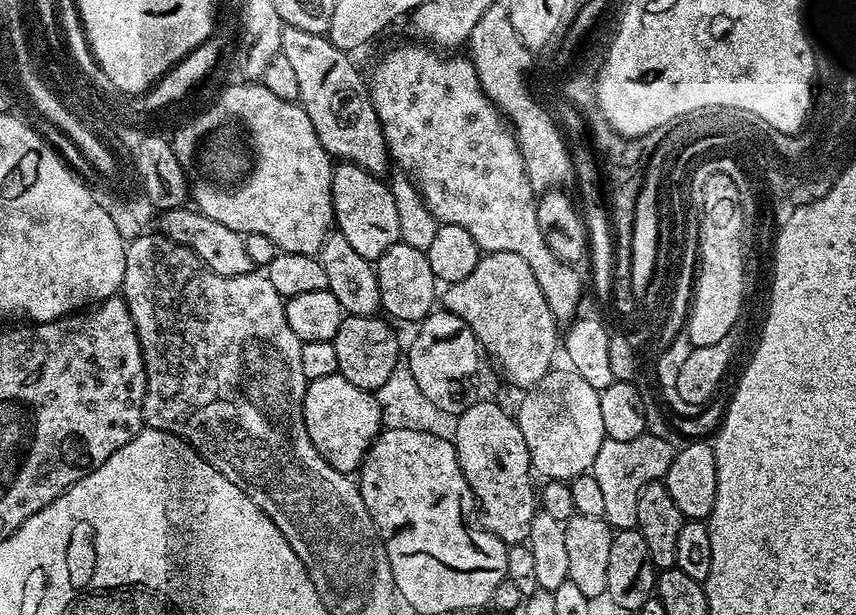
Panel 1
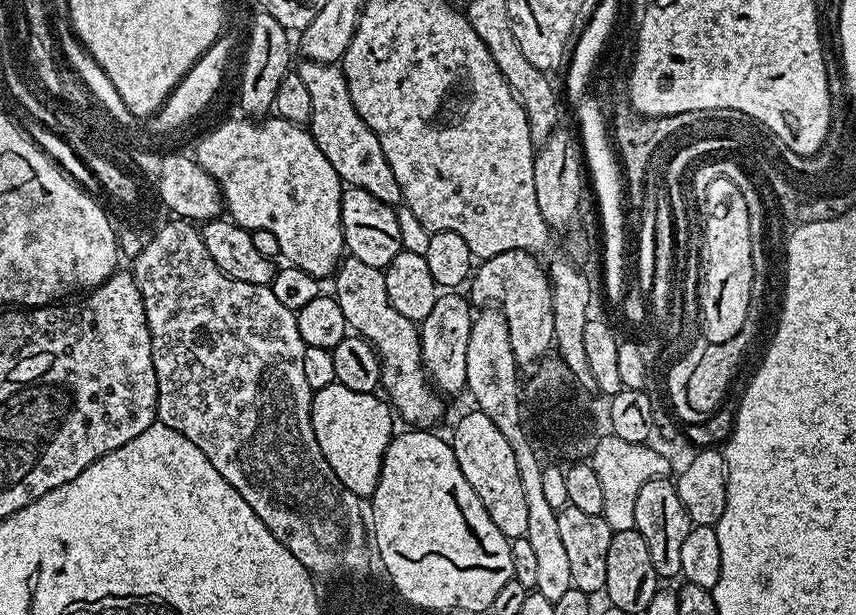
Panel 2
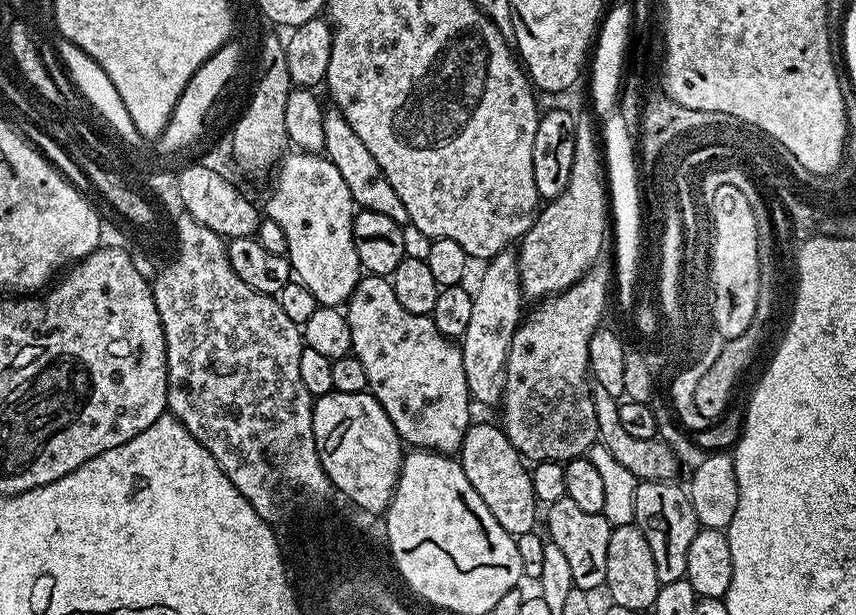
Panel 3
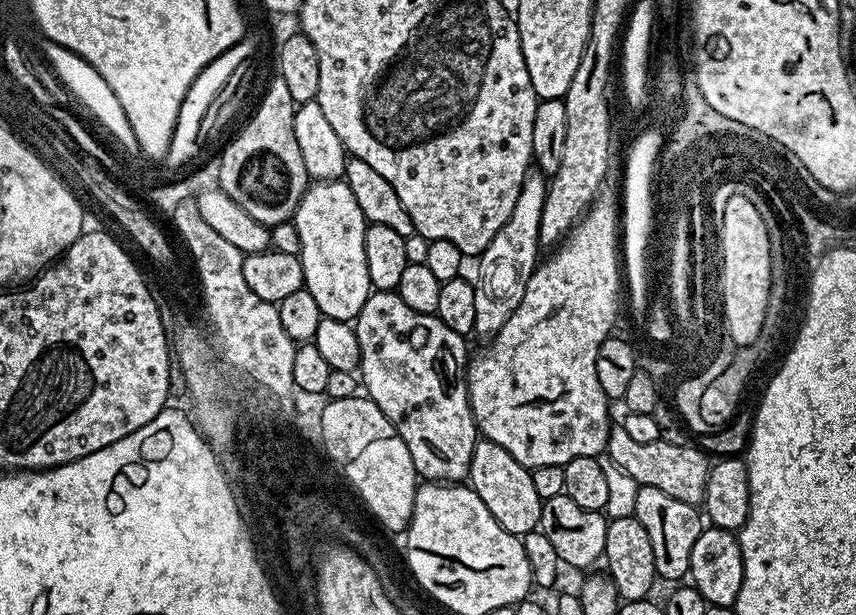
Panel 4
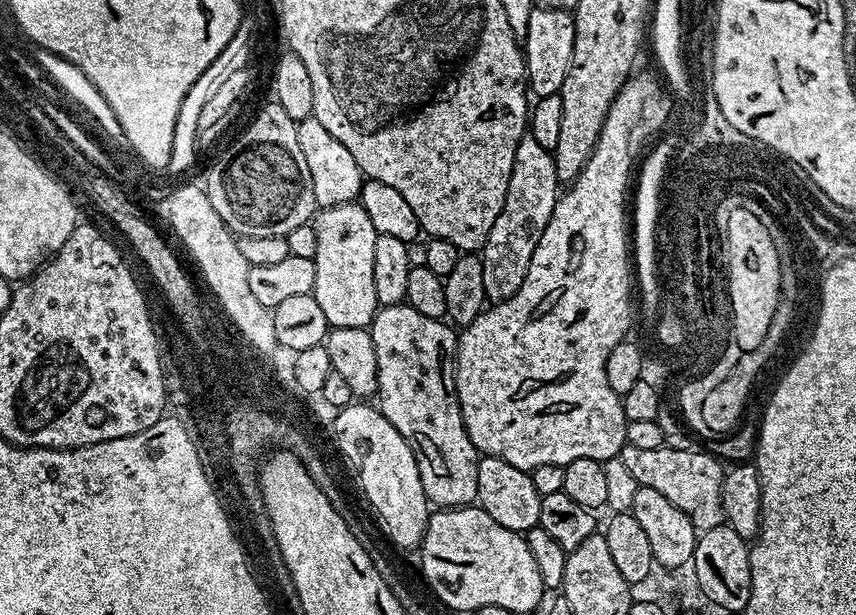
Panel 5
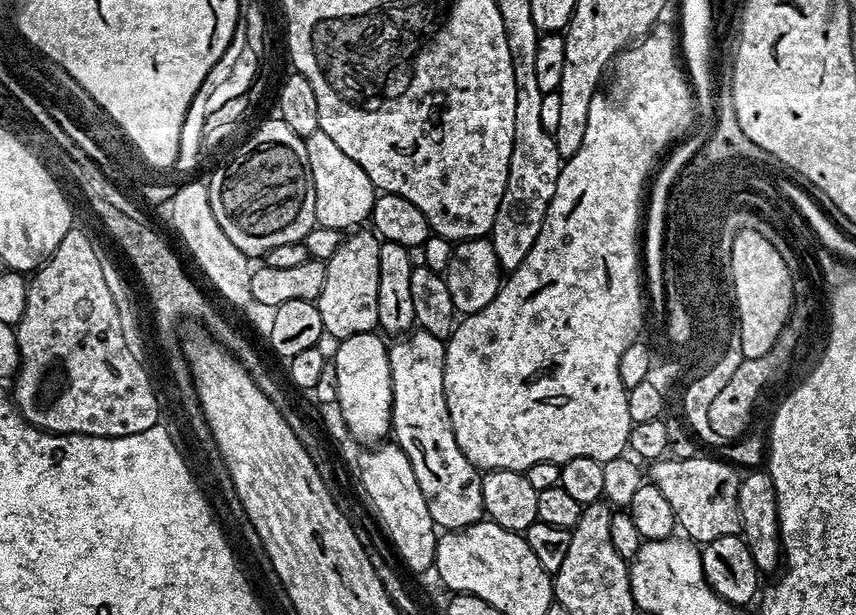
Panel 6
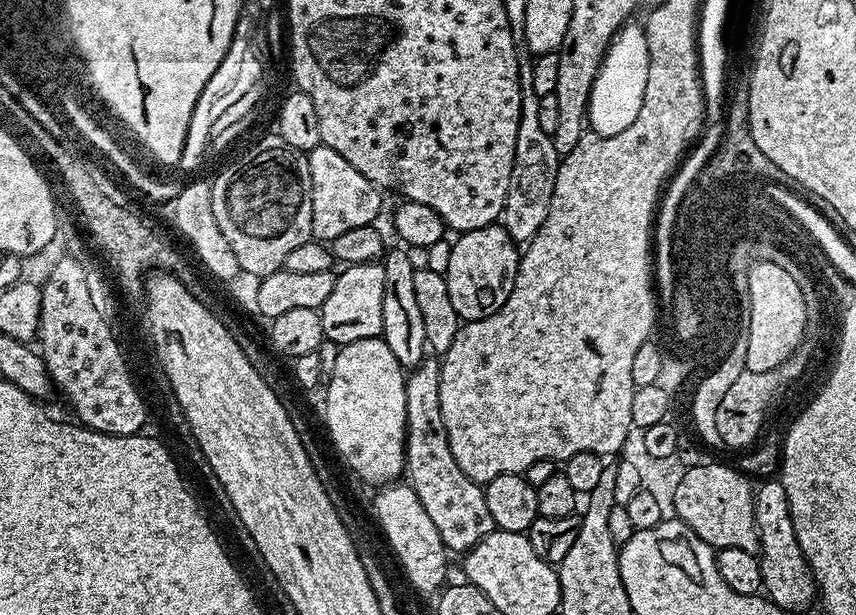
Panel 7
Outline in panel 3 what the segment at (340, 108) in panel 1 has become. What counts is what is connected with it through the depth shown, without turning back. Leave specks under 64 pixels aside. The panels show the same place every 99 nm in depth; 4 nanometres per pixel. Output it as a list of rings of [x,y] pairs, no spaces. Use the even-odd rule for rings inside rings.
[[[332,106],[325,111],[324,129],[326,130],[324,143],[326,158],[331,164],[338,166],[338,174],[342,174],[357,209],[374,214],[386,214],[386,218],[394,218],[394,222],[398,222],[401,226],[407,224],[408,215],[406,206],[402,206],[402,198],[398,198],[394,186],[390,186],[390,178],[382,174],[382,166],[374,162],[374,154],[366,150],[362,138],[358,138],[358,134],[350,130],[350,124],[346,122],[339,108]]]

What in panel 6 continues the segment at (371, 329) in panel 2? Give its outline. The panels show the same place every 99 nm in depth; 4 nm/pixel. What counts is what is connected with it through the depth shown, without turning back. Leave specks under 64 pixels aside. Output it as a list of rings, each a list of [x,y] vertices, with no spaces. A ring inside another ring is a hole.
[[[413,330],[403,338],[397,339],[389,347],[390,380],[392,382],[392,431],[394,443],[410,458],[410,466],[414,466],[414,478],[418,478],[418,486],[422,490],[422,498],[426,498],[426,506],[430,510],[430,518],[440,530],[455,530],[476,524],[485,519],[486,513],[482,502],[482,472],[475,468],[458,450],[458,442],[454,438],[454,426],[450,422],[450,410],[446,410],[446,386],[444,385],[444,367],[446,354],[445,341],[434,334]]]

